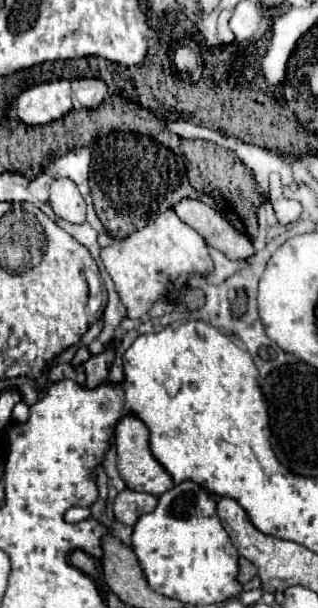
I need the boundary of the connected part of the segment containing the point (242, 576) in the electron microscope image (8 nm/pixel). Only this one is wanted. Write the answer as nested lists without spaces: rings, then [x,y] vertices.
[[[241,558],[239,560],[239,582],[241,584],[247,584],[249,580],[253,580],[255,578],[255,574],[257,574],[257,568],[247,560],[247,558]]]

